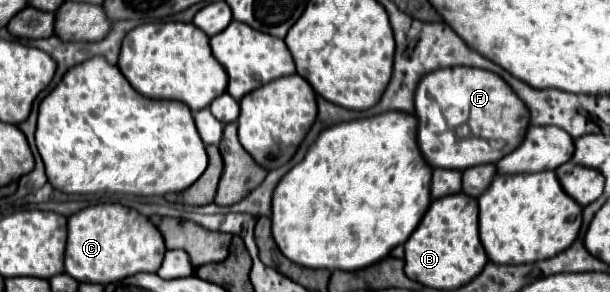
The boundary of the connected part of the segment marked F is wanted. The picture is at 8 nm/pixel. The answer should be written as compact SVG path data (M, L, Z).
M447 67L425 75L415 93L415 113L419 117L419 149L431 167L441 169L469 169L481 163L497 163L515 151L525 139L529 127L529 111L515 91L499 77L485 69L473 67Z

